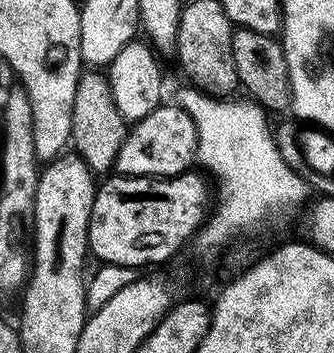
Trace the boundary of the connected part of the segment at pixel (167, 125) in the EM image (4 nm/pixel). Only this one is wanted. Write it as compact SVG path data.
M162 103L155 111L151 111L151 115L132 122L123 139L123 147L119 147L115 169L123 177L180 177L182 173L190 172L192 165L189 164L194 164L196 155L197 132L191 115L177 105Z

